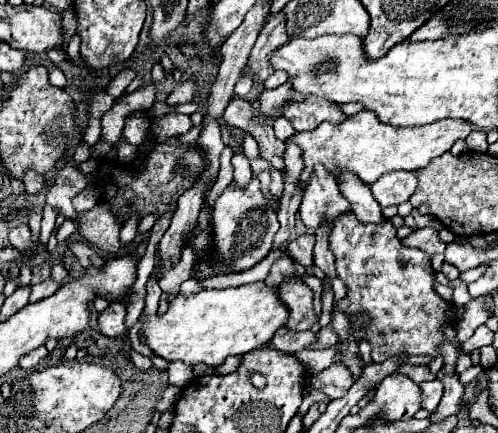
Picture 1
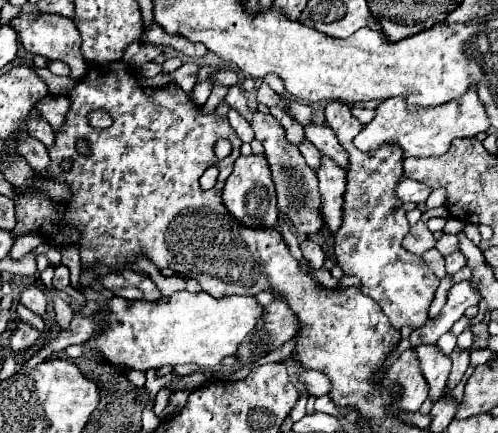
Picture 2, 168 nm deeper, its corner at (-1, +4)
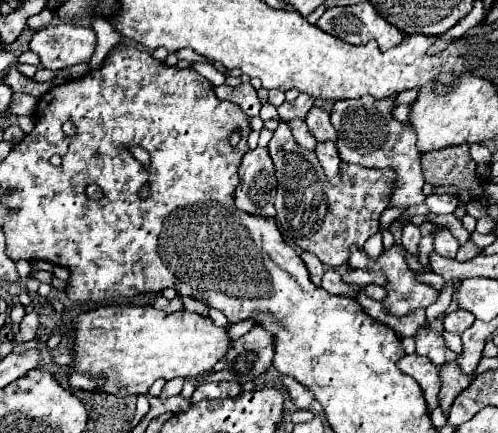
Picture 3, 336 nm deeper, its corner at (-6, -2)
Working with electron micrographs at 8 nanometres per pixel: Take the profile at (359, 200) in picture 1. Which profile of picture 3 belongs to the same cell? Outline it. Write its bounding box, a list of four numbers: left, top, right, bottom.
[305,106,339,142]

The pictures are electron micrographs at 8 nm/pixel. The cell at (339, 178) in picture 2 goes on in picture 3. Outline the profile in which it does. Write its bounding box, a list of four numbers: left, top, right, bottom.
[315,142,341,186]

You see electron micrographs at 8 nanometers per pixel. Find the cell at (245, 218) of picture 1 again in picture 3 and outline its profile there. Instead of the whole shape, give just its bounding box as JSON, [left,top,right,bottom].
[235,148,275,218]

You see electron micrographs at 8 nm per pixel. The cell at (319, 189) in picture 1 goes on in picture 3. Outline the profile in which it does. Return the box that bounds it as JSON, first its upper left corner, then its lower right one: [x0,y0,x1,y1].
[289,120,317,150]

